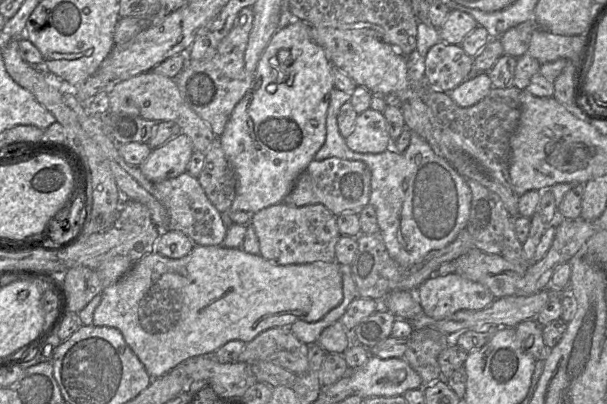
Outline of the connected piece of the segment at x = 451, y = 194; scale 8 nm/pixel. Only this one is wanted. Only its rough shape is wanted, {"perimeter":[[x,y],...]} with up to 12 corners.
{"perimeter":[[334,88],[315,154],[364,162],[390,257],[408,269],[466,227],[466,179],[411,132],[402,153],[358,153]]}

